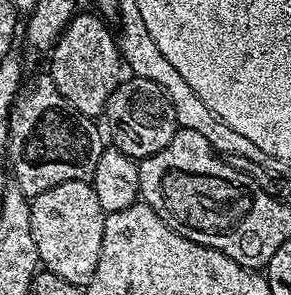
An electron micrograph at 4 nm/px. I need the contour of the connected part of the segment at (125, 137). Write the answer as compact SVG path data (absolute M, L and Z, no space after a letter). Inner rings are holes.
M132 75L122 79L107 107L108 117L111 116L113 128L117 136L116 147L125 155L135 160L153 155L177 135L179 124L177 109L168 91L156 79Z

